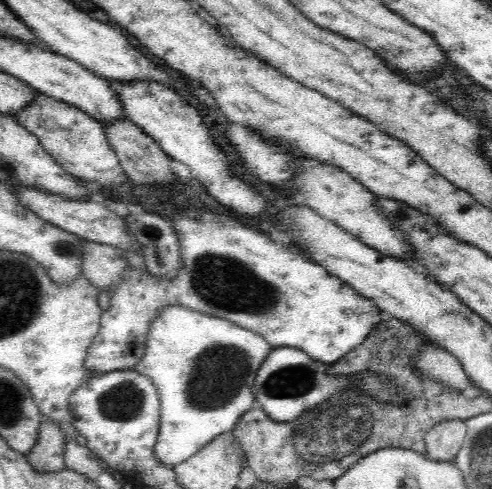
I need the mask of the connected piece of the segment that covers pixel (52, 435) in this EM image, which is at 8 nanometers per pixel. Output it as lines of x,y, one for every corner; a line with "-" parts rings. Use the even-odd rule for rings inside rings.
43,421
39,439
27,456
28,465
37,473
59,473
64,469
63,444
65,436
59,425

